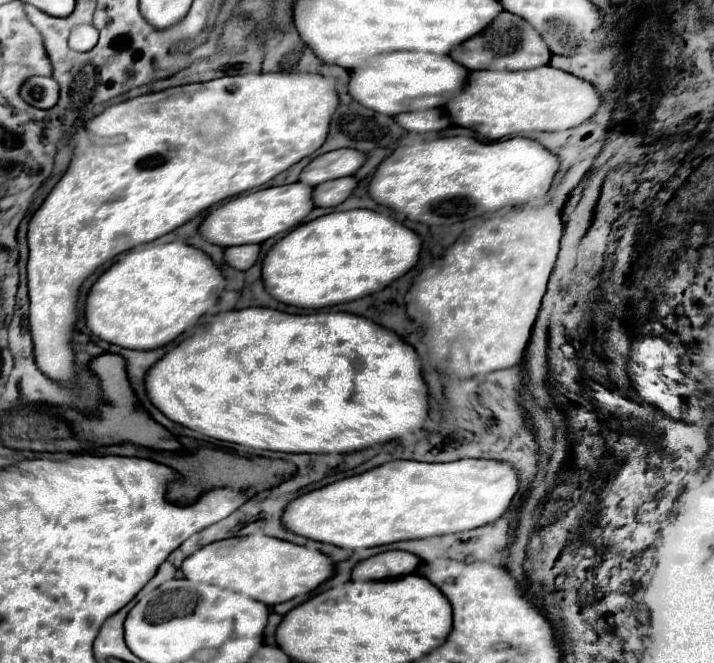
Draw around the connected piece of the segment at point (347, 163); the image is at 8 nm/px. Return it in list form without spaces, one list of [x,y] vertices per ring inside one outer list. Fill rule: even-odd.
[[[353,148],[331,150],[313,158],[303,168],[303,176],[299,174],[299,180],[303,180],[309,186],[317,186],[327,180],[353,176],[363,162],[365,162],[365,154],[361,154],[359,150],[353,150]]]

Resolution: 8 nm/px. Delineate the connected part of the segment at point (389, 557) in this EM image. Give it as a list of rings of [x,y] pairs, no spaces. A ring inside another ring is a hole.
[[[387,550],[379,552],[367,560],[355,564],[351,578],[353,580],[387,580],[415,572],[419,566],[419,558],[411,552],[403,550]]]

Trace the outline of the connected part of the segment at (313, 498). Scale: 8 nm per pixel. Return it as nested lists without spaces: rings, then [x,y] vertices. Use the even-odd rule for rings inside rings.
[[[393,460],[291,500],[283,510],[281,524],[293,534],[317,542],[351,550],[371,548],[491,524],[507,512],[517,490],[517,474],[507,462],[457,460],[427,464]]]

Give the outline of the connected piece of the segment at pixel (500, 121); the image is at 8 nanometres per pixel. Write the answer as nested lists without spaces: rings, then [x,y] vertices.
[[[541,66],[517,72],[473,70],[469,72],[465,94],[457,94],[445,110],[453,124],[471,128],[489,140],[499,140],[517,132],[567,130],[579,126],[597,112],[599,102],[601,96],[589,82],[553,66]]]

